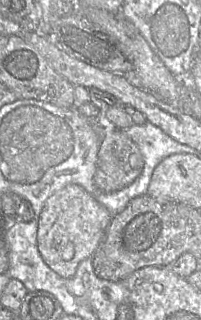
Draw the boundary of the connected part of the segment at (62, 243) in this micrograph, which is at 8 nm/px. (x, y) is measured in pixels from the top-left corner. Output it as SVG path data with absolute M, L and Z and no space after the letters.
M69 184L45 202L38 221L37 243L44 262L62 278L72 278L78 265L91 257L102 241L112 214L83 187Z

